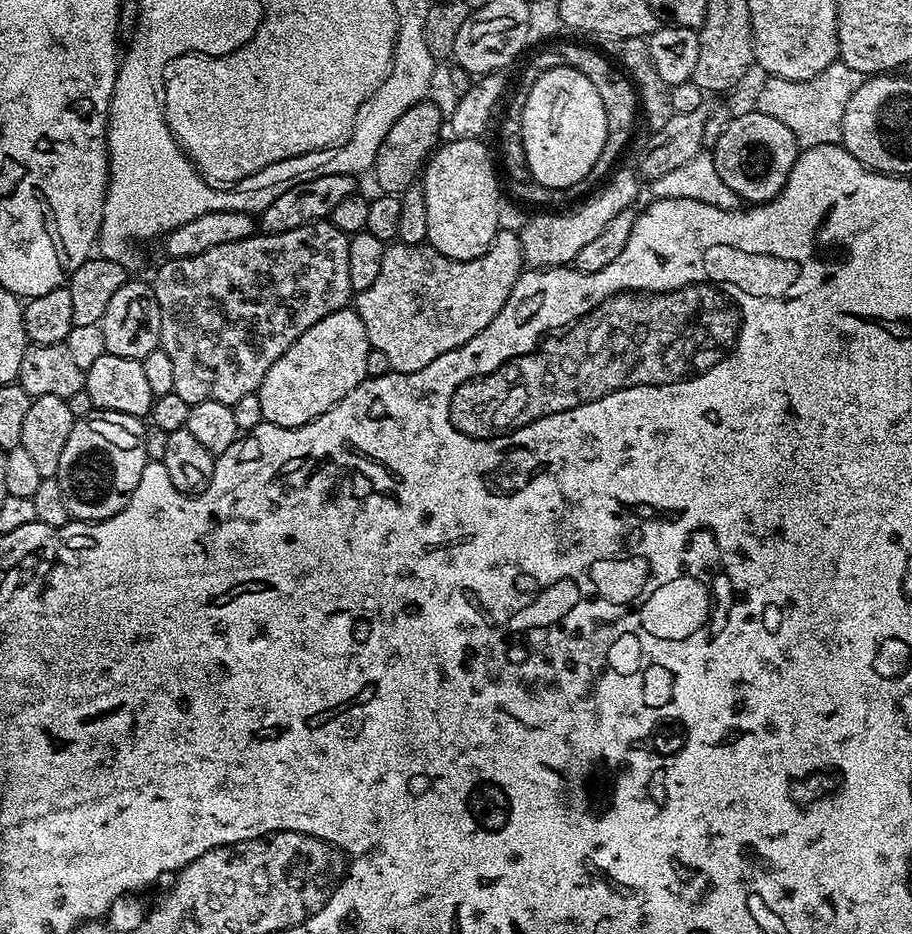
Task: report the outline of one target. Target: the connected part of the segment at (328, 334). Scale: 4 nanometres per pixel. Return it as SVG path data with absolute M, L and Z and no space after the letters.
M351 307L326 314L322 322L314 322L314 326L293 342L290 350L286 350L270 370L266 370L266 378L262 378L258 395L264 423L297 428L326 414L326 410L342 402L354 386L368 379L366 354L369 347L366 326L362 326L362 318L358 318Z

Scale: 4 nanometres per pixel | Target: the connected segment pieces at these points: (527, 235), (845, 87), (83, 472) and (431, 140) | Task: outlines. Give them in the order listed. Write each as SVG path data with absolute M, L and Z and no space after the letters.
M623 166L617 167L599 185L600 188L581 208L573 207L571 210L540 210L537 216L529 215L524 222L524 228L518 232L522 242L522 254L525 265L533 269L562 268L575 261L578 250L587 246L602 229L622 210L633 207L640 196L641 177Z
M837 60L812 79L792 80L771 76L765 81L756 96L755 109L777 118L795 134L797 145L806 149L841 141L842 115L845 114L846 103L864 80L861 73Z
M117 412L77 420L70 438L66 438L54 477L62 486L68 515L73 521L105 520L126 506L134 486L138 486L138 478L142 478L142 470L150 462L144 445L145 431L143 419Z
M431 99L419 100L410 110L406 110L394 126L387 131L382 146L378 146L378 158L372 164L371 175L376 175L376 184L381 193L399 194L413 187L421 175L422 169L428 162L428 157L436 151L441 143L440 131L445 131L446 116L440 113L436 104L431 104Z

